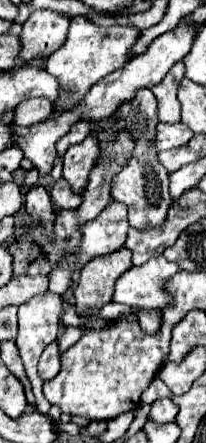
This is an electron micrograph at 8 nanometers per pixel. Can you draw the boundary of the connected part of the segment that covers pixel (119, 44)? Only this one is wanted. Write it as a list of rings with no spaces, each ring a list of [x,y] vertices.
[[[76,16],[70,22],[66,42],[54,52],[54,56],[50,56],[46,60],[46,72],[56,76],[66,92],[72,92],[72,98],[66,100],[66,104],[60,102],[60,104],[54,106],[52,118],[60,116],[62,112],[68,112],[76,102],[80,102],[82,96],[98,80],[102,80],[102,76],[108,76],[110,72],[122,68],[122,64],[126,64],[130,60],[128,58],[128,50],[132,48],[136,38],[138,38],[138,30],[136,28],[130,28],[130,26],[102,28],[102,26],[96,26],[96,24],[88,22],[84,16]]]

